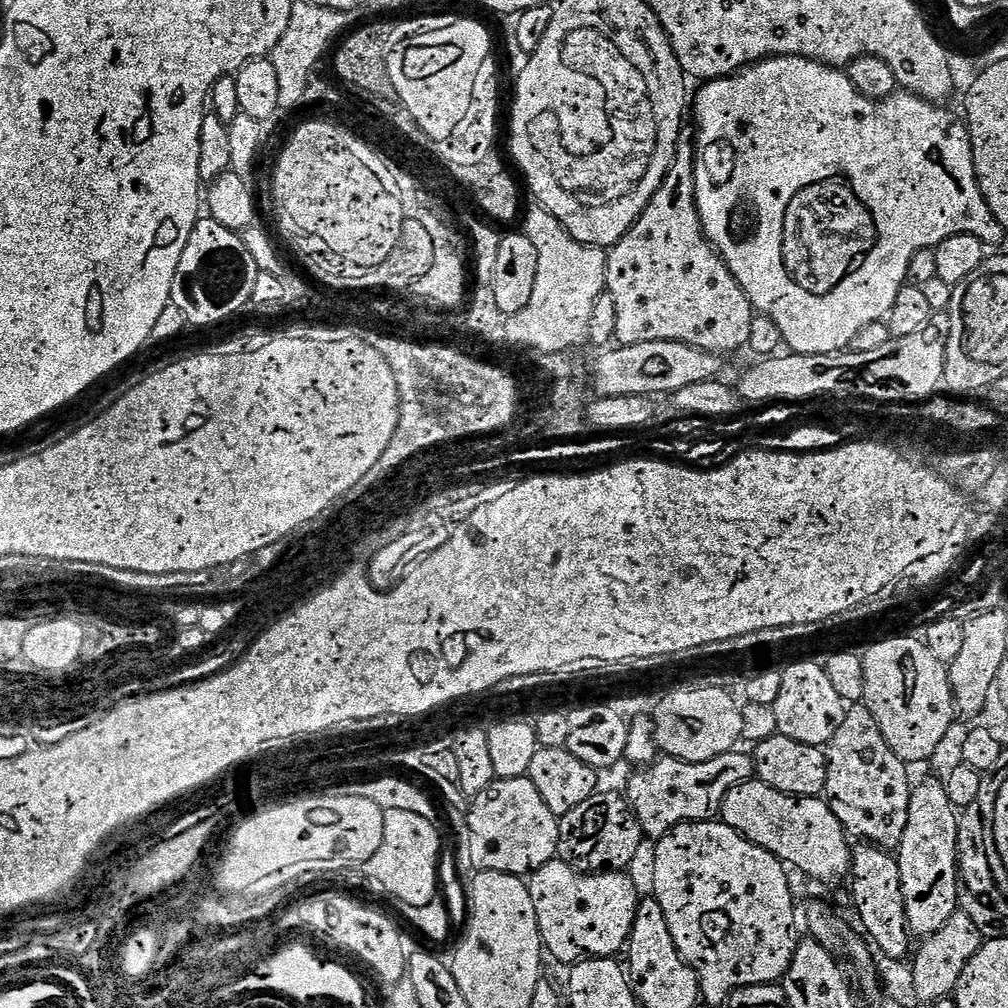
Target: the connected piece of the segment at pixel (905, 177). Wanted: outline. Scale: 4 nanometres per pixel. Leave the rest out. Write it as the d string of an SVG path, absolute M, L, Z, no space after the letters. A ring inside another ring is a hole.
M809 56L765 58L731 76L723 76L721 80L707 81L701 88L704 89L694 96L697 120L694 159L696 209L704 226L704 235L742 286L753 309L759 315L774 318L778 330L782 330L785 345L797 356L845 351L862 326L884 320L894 306L894 298L898 298L898 290L907 281L910 258L914 258L918 250L936 249L946 242L946 238L954 238L958 234L977 236L986 246L1000 244L1006 236L1006 229L990 210L980 189L967 123L960 121L959 124L952 116L915 116L921 101L911 92L900 90L895 96L874 101L856 89L847 71L830 64L820 64Z

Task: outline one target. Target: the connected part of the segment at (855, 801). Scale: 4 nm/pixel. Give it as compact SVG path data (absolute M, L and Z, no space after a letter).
M853 704L845 711L842 726L826 745L826 753L828 777L824 791L830 810L834 810L845 832L879 848L899 849L902 834L906 834L914 784L908 781L909 765L890 750L867 704Z

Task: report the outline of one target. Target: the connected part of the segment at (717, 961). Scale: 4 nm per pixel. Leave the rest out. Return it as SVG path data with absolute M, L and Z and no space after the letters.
M702 820L698 824L680 824L672 828L666 835L659 837L656 844L656 861L652 864L652 892L651 895L662 906L662 914L666 914L666 926L670 926L670 938L674 938L674 946L678 946L678 954L693 968L700 979L700 994L705 1005L727 1005L739 988L749 988L759 984L775 984L783 981L792 965L796 953L798 935L796 936L796 904L792 901L792 888L788 885L789 869L784 861L770 854L765 848L758 847L753 840L748 840L738 834L730 825L723 822Z

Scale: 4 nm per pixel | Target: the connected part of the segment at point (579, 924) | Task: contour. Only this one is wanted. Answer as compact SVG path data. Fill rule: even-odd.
M559 858L546 862L527 881L530 898L534 902L534 914L538 918L540 939L543 947L565 966L579 964L589 958L612 958L625 951L628 936L636 921L636 907L640 905L641 893L636 893L636 884L627 871L605 871L595 874L577 872Z

